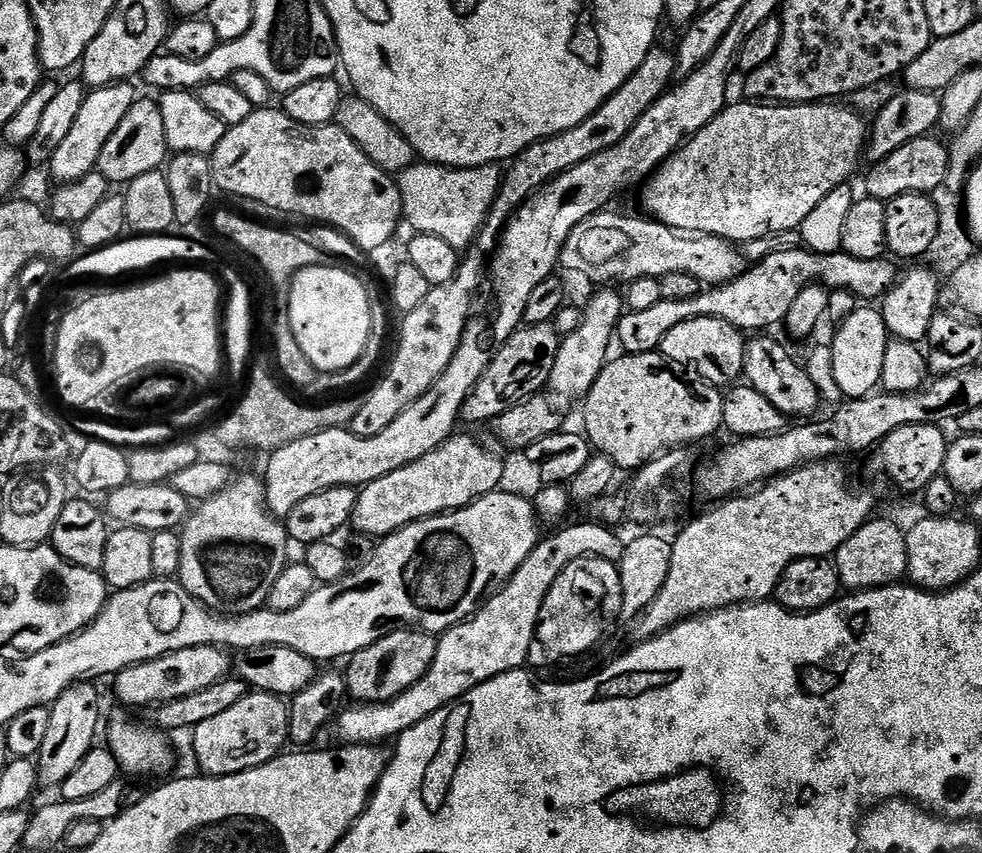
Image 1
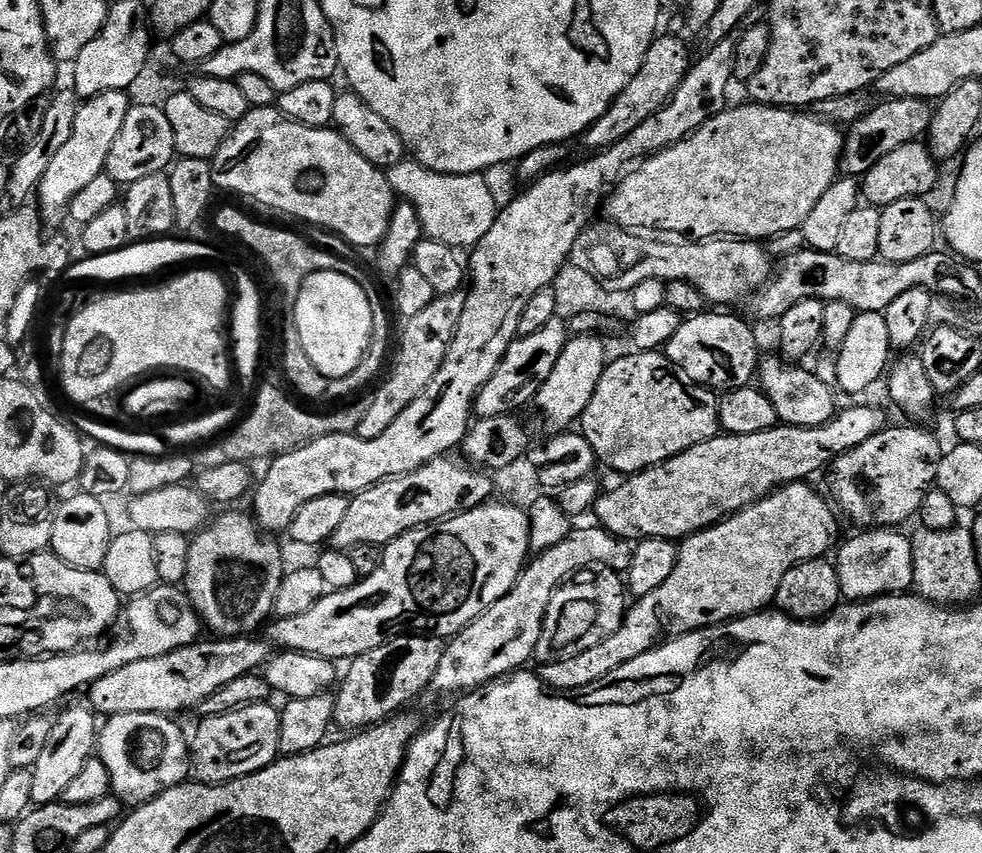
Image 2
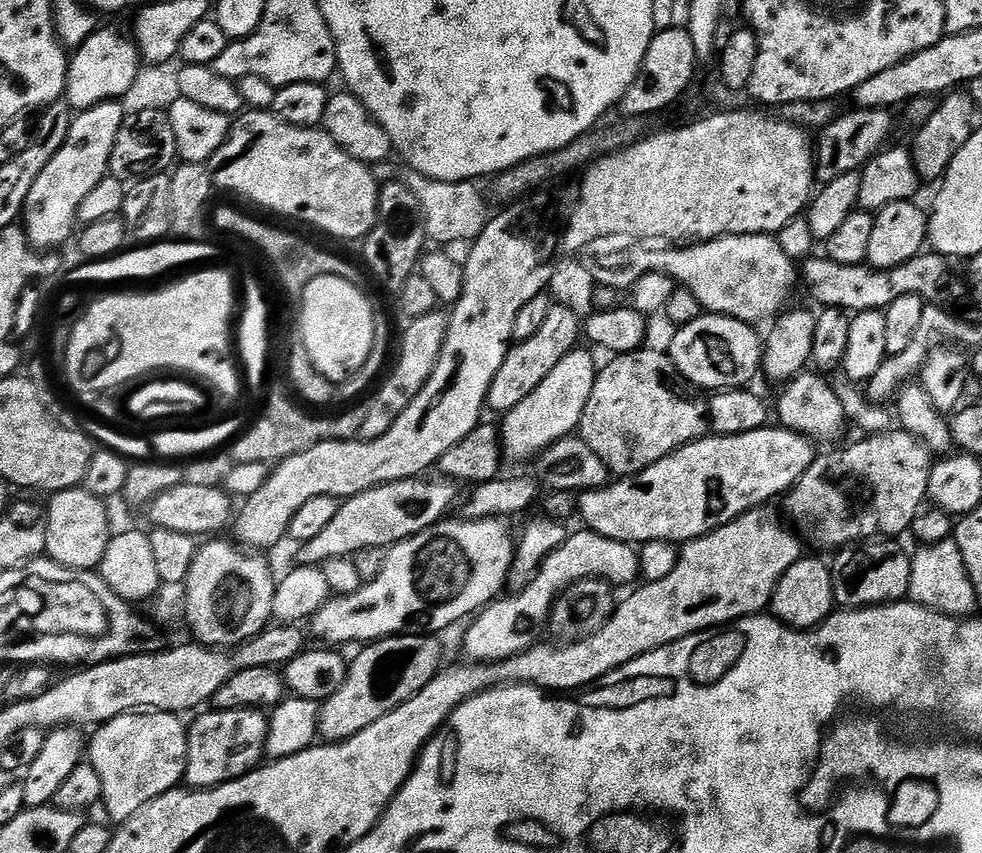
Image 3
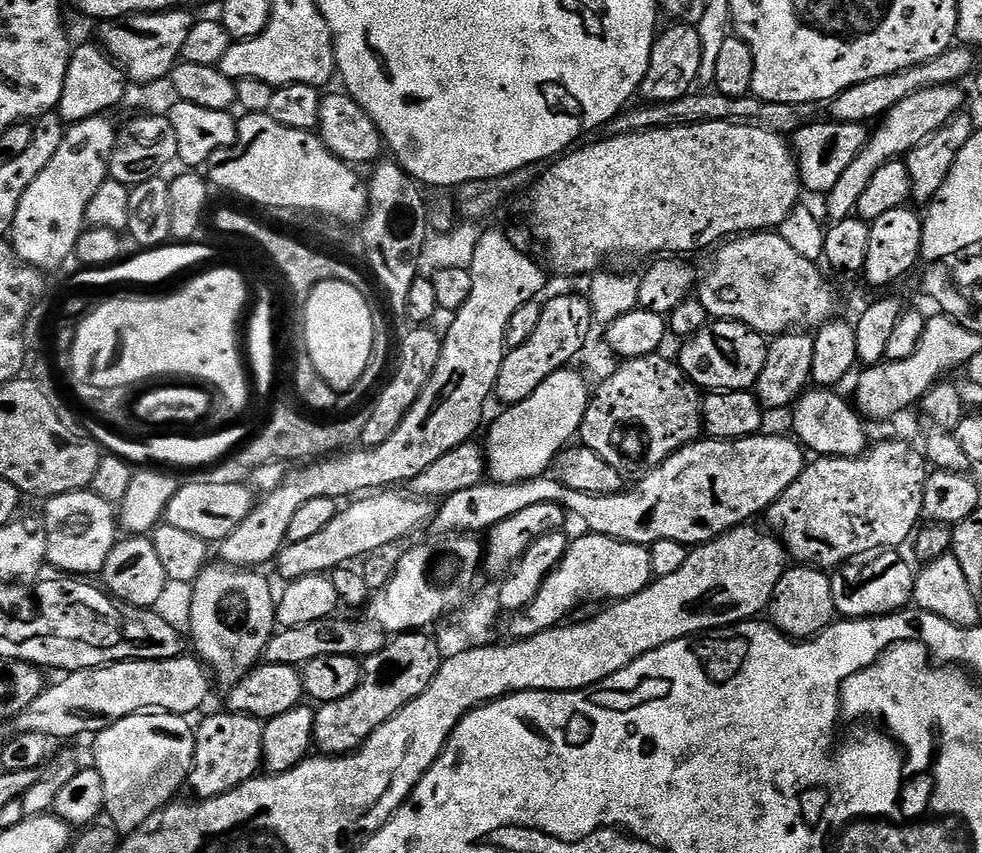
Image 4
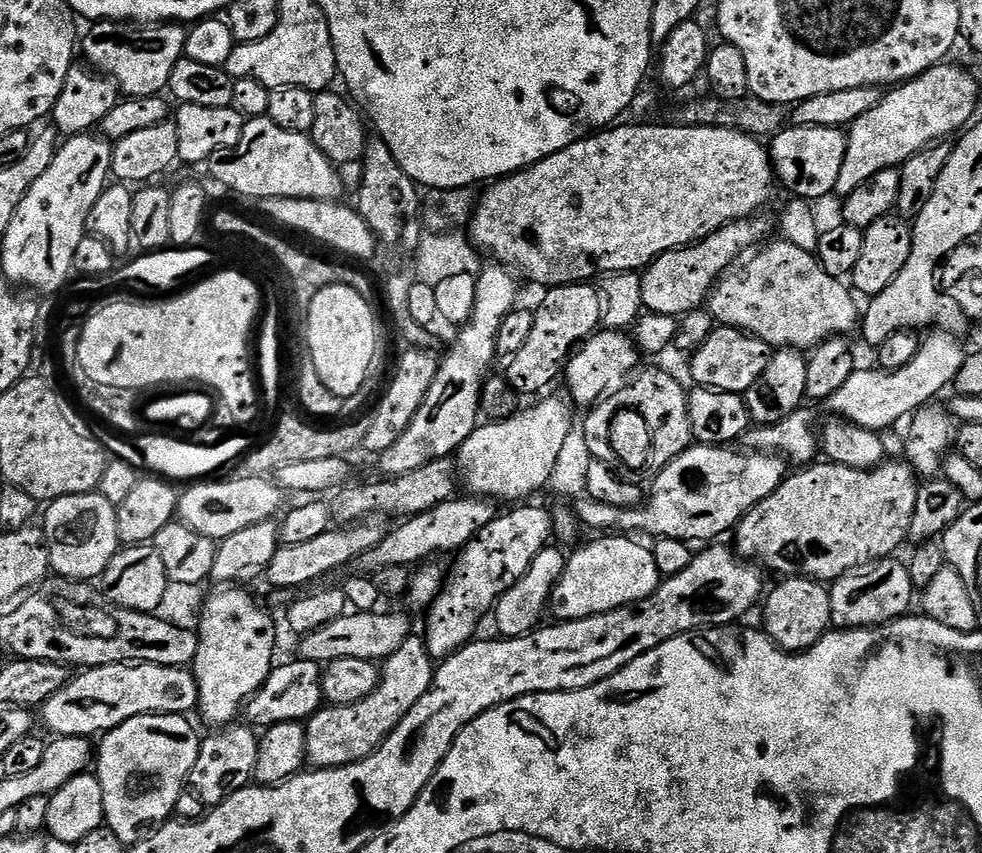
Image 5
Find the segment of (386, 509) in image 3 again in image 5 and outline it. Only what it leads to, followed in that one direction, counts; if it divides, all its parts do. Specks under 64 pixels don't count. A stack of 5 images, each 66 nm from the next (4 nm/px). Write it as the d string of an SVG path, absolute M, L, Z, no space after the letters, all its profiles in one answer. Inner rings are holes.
M360 522L355 526L344 526L341 532L329 530L326 534L318 534L318 538L311 542L304 542L302 546L290 546L281 543L277 548L274 558L270 558L270 566L266 573L269 580L276 588L300 588L303 584L312 584L339 568L344 568L348 563L359 561L360 555L369 552L384 537L385 529L379 528L376 522Z

